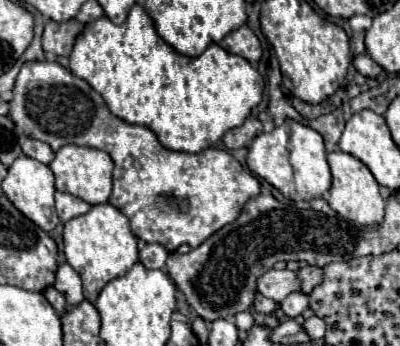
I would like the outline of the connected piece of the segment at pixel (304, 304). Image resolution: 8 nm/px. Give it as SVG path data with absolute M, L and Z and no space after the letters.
M301 291L287 295L287 297L283 299L283 303L281 303L281 309L283 309L289 317L293 317L293 319L299 317L307 307L309 307L309 295L303 295Z

